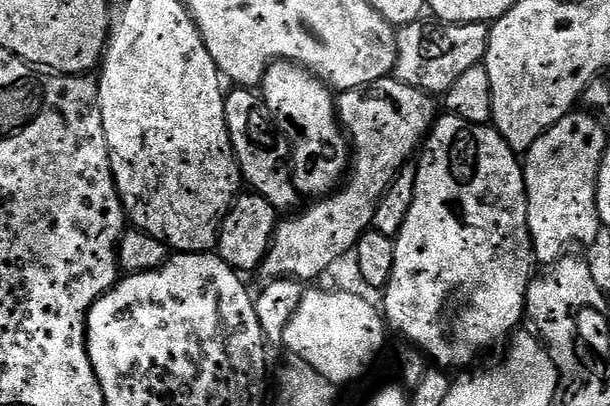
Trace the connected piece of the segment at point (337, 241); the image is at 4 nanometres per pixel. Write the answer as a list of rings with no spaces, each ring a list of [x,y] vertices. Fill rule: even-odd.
[[[396,78],[380,80],[366,89],[347,90],[336,97],[338,121],[351,141],[351,171],[336,192],[310,203],[313,205],[306,212],[298,211],[278,223],[273,232],[273,241],[269,244],[269,253],[259,269],[260,275],[267,276],[265,278],[270,281],[290,279],[298,282],[317,282],[336,260],[343,259],[348,252],[350,255],[356,249],[362,234],[372,229],[377,204],[396,178],[397,171],[404,164],[410,163],[412,156],[409,155],[413,151],[414,155],[428,137],[429,129],[435,123],[433,100],[434,97],[430,93],[407,86]]]

